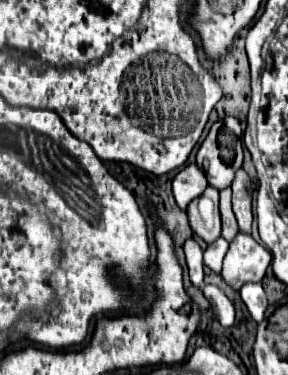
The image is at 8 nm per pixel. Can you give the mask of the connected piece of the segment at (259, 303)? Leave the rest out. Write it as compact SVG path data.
M246 283L240 289L240 297L242 297L244 305L248 307L252 319L256 323L260 323L264 319L264 311L266 311L266 305L268 305L268 297L266 297L262 283Z

